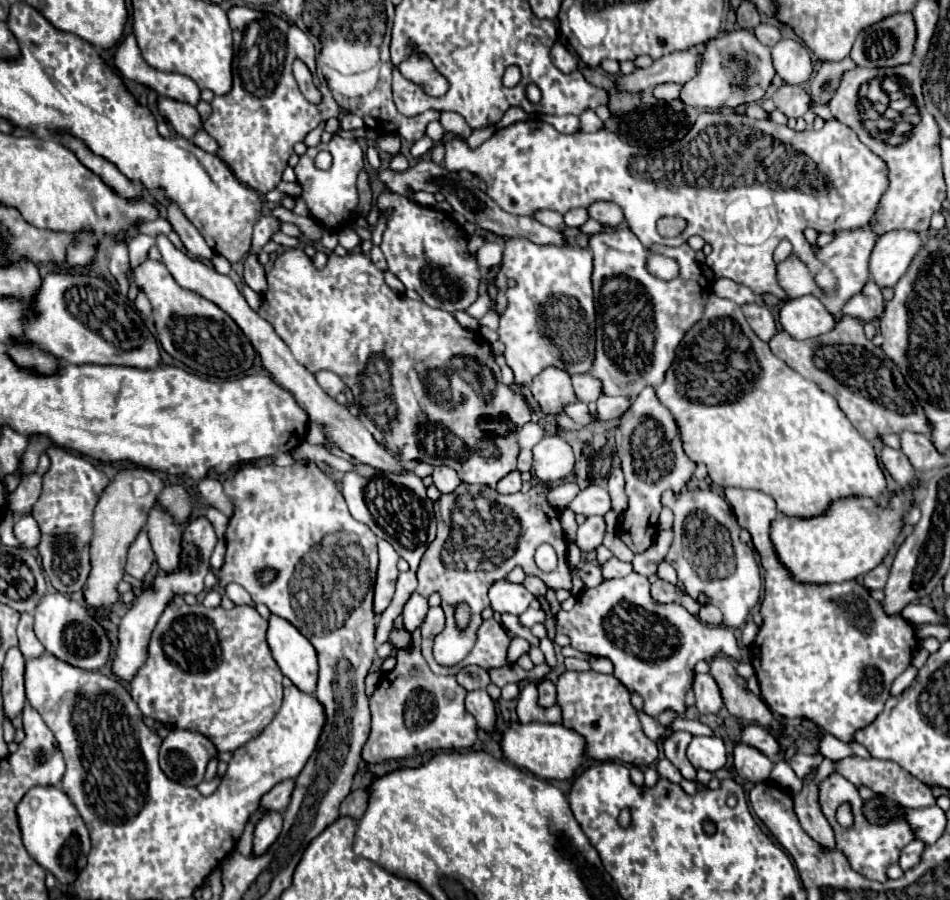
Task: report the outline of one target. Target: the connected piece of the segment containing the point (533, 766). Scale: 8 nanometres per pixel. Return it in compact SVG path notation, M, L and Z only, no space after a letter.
M512 724L500 740L504 756L518 768L530 770L534 776L544 780L568 780L586 760L586 740L576 730L562 724Z

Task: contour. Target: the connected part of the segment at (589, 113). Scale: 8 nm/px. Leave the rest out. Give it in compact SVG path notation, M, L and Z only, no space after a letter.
M584 110L580 114L580 130L582 132L596 132L602 128L602 120L594 114L594 110Z

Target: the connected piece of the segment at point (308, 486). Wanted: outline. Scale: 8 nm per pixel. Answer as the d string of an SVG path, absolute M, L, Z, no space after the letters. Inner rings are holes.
M294 462L286 468L274 464L246 464L232 478L224 480L224 492L234 504L234 514L226 530L226 562L220 570L220 586L226 586L230 582L244 586L256 604L268 606L272 614L294 624L310 642L316 642L316 648L320 648L322 644L318 644L318 636L306 632L306 628L296 618L290 606L288 582L290 574L294 572L294 566L326 534L340 530L354 532L360 538L364 554L370 558L370 566L376 566L378 538L368 526L356 522L350 516L338 484L328 474L324 474L314 462ZM268 568L276 572L276 578L270 584L262 586L258 582L258 574Z

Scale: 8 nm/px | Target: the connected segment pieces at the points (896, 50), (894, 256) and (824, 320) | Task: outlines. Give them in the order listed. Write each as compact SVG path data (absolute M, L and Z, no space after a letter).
M910 12L904 14L892 14L868 28L864 28L858 34L858 40L854 42L854 48L850 52L850 58L858 64L858 66L868 66L868 68L876 68L876 66L900 66L900 64L908 64L912 62L914 56L914 44L916 44L916 24Z
M892 230L876 240L870 256L870 276L880 286L894 286L908 270L914 254L922 248L918 234L910 230Z
M802 296L782 304L780 324L792 338L806 340L834 330L836 320L818 298Z

